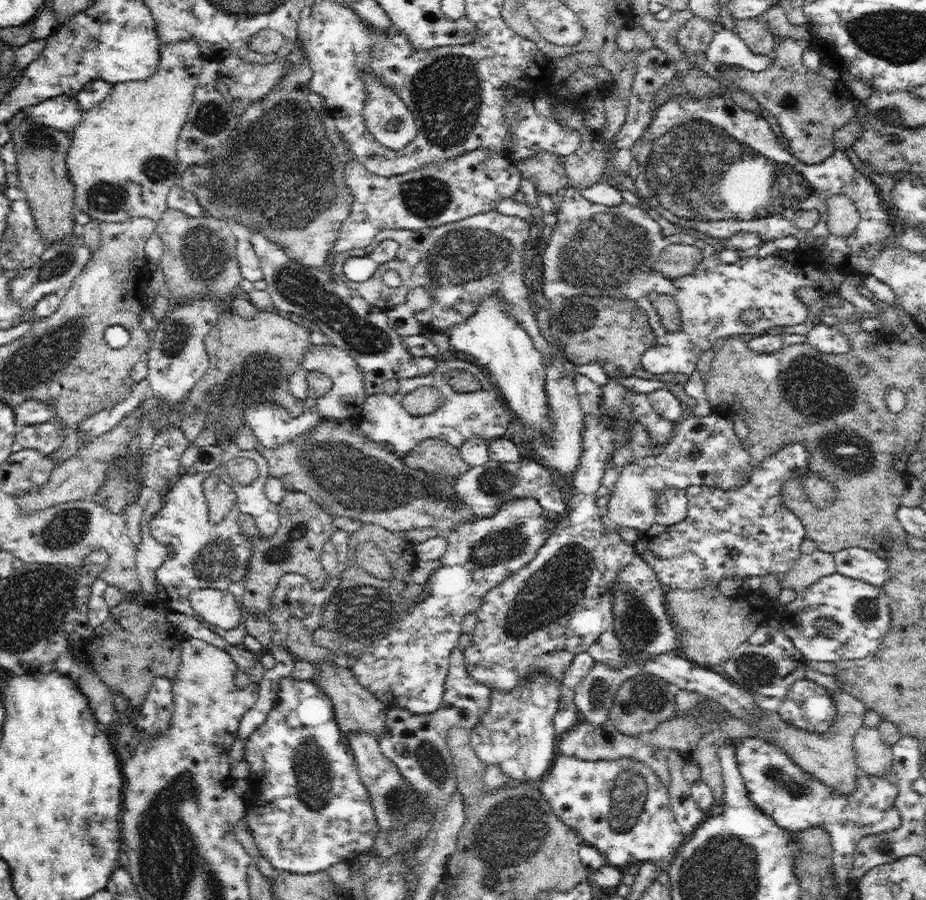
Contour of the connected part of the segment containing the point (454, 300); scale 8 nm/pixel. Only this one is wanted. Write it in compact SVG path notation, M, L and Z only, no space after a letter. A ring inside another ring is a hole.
M490 210L490 212L476 214L458 222L442 224L434 228L426 227L419 231L384 229L374 237L368 248L364 248L364 252L369 255L384 239L392 239L398 242L399 248L396 258L381 264L376 272L364 282L353 282L345 277L343 264L350 258L348 252L341 252L332 256L332 264L329 265L332 266L330 270L334 270L334 275L340 277L351 289L357 290L370 306L378 307L385 312L392 310L392 308L406 302L408 290L421 286L430 293L432 304L430 308L427 308L425 311L416 312L414 316L419 320L422 327L439 331L440 333L448 333L448 330L452 330L456 324L462 324L462 322L468 320L476 312L476 306L482 302L482 298L486 298L486 296L499 296L499 298L503 298L509 304L511 317L520 326L524 327L524 330L531 336L534 346L536 346L546 364L552 362L554 358L563 358L567 362L565 357L558 355L560 351L554 349L554 346L546 341L546 338L539 329L537 316L530 310L532 306L528 301L528 287L524 284L525 269L523 256L526 249L536 242L536 234L531 221L526 221L517 216L508 216L496 210ZM386 270L394 270L400 275L402 284L398 288L390 288L382 282L383 272Z

